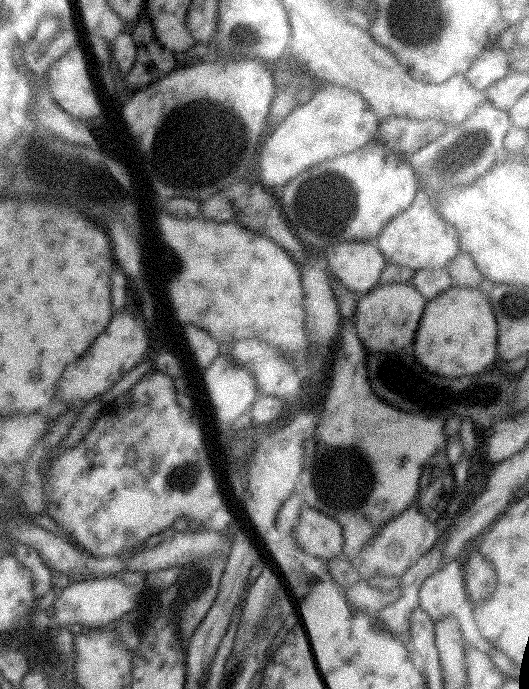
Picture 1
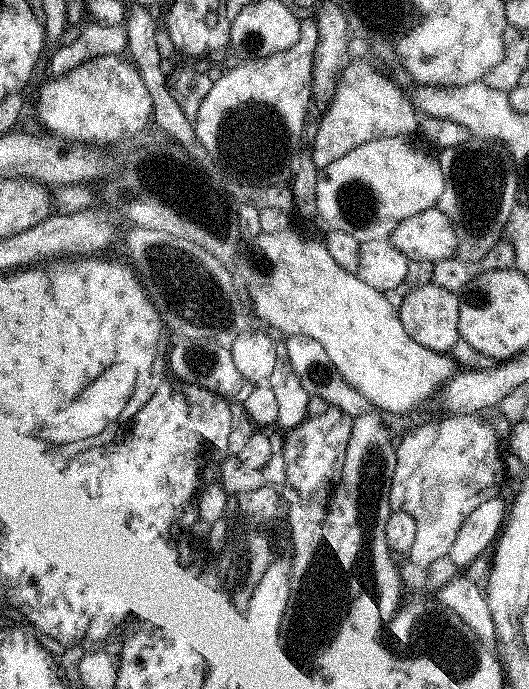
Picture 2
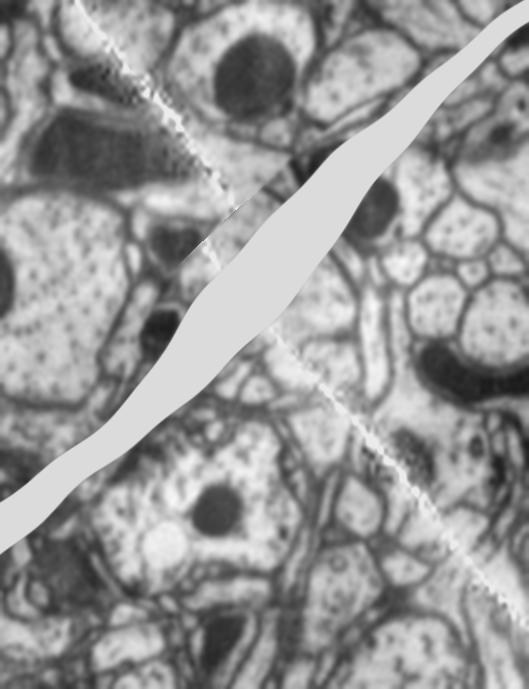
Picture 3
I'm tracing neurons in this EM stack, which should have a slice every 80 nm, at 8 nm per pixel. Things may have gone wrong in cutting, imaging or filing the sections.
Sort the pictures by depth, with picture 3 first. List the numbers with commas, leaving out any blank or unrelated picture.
3, 1, 2

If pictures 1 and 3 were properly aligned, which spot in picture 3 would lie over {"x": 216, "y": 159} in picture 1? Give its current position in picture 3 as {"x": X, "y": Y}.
{"x": 273, "y": 89}

